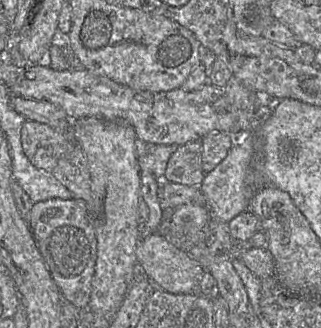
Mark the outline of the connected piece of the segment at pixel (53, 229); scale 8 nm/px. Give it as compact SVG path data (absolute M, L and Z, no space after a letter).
M53 198L34 203L28 225L60 293L74 306L87 308L97 258L97 239L85 201Z

